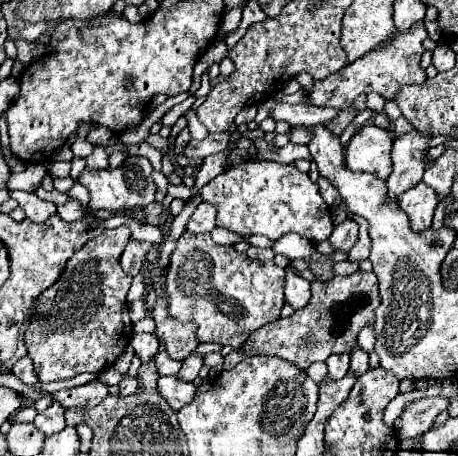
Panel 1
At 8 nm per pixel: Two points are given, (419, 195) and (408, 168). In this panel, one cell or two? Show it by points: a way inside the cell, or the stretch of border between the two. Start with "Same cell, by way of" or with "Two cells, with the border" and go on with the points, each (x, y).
Two cells, with the border (397, 199), (404, 192), (411, 190), (414, 186), (417, 186), (420, 182), (423, 181)

